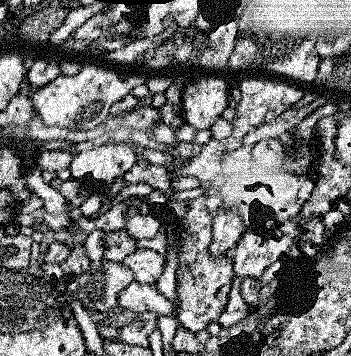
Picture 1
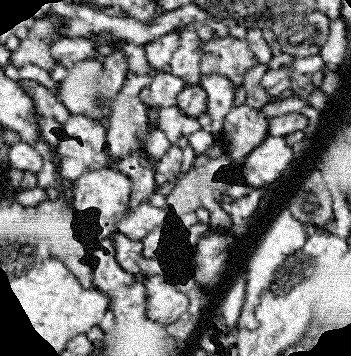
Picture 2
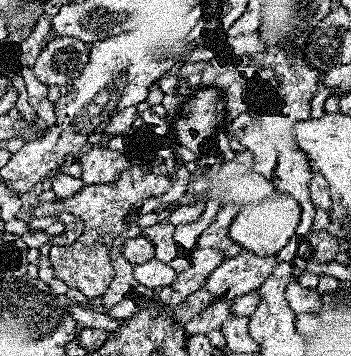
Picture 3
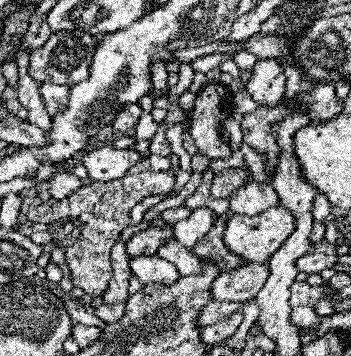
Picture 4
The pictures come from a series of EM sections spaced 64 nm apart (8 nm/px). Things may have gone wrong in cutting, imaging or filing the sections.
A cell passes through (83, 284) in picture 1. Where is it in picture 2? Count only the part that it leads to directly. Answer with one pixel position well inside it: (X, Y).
(185, 61)

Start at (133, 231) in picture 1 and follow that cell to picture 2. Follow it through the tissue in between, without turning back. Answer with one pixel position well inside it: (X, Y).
(173, 122)

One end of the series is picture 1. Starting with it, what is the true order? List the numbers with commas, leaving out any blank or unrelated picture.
1, 2, 3, 4

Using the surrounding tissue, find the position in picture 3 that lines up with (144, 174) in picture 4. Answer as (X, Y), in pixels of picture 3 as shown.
(136, 178)

